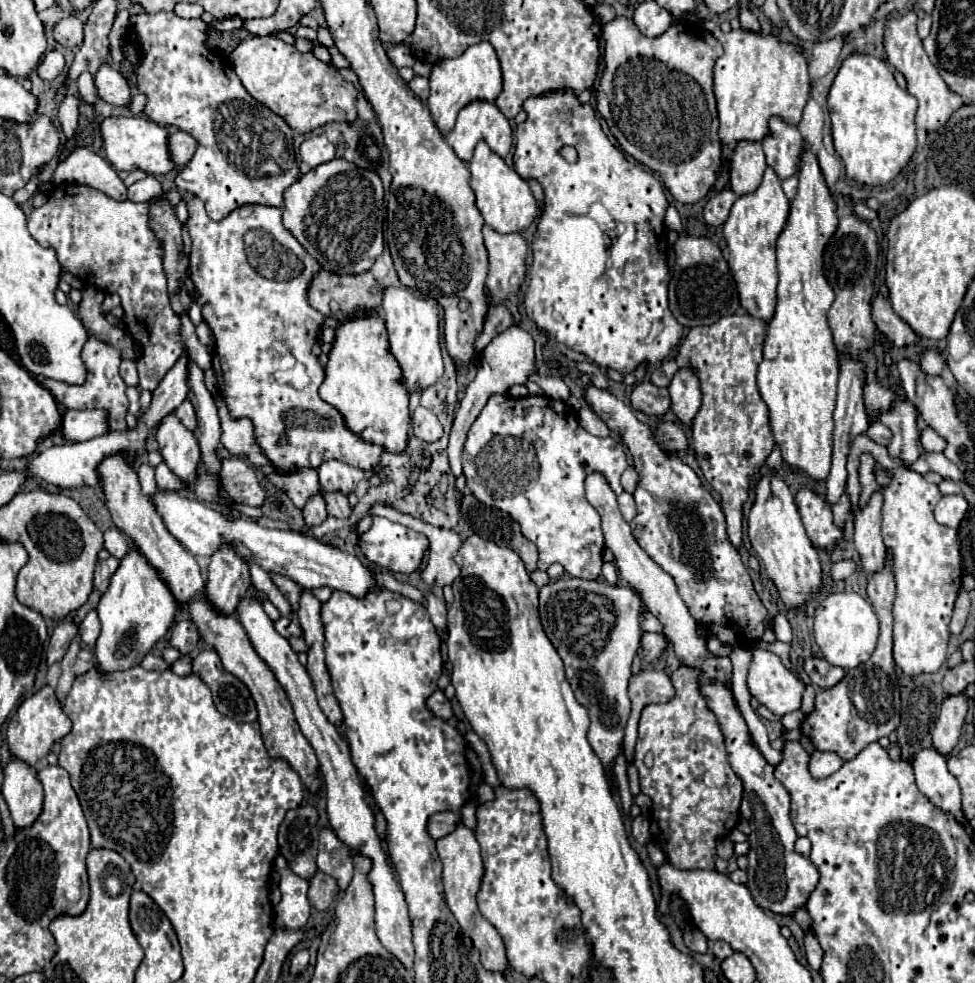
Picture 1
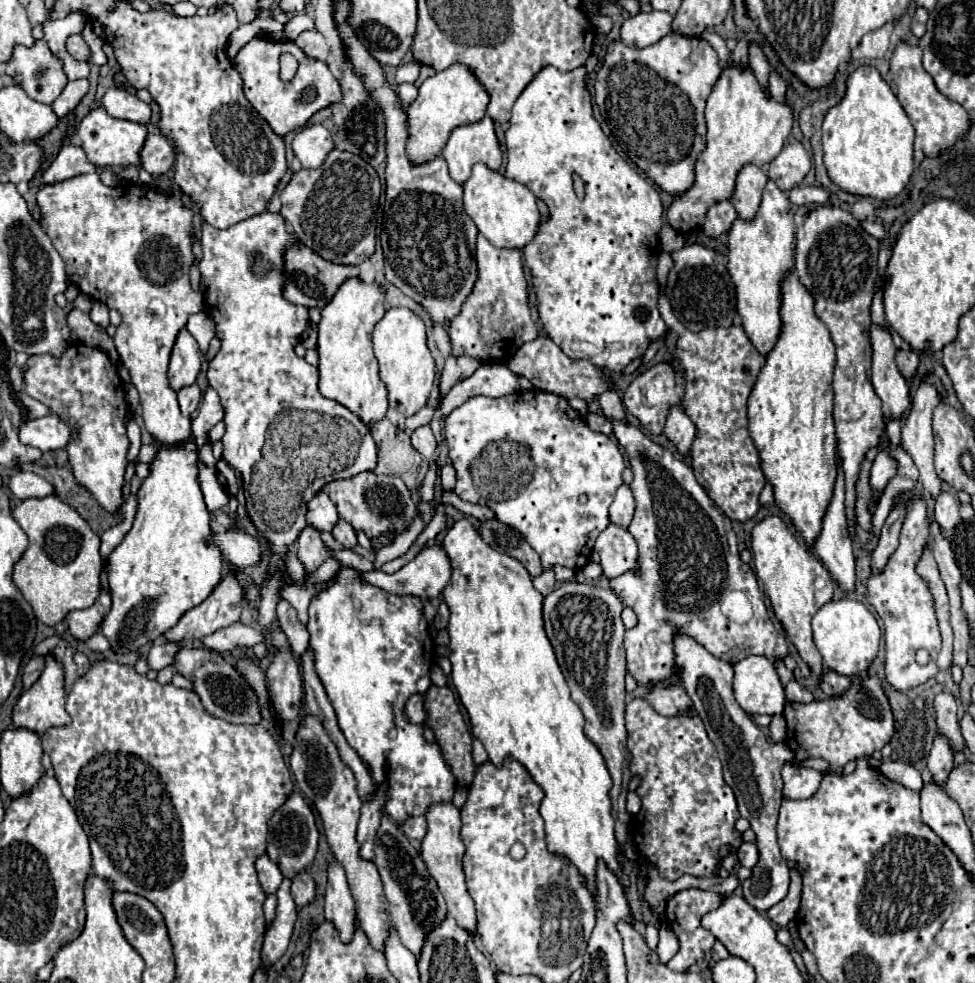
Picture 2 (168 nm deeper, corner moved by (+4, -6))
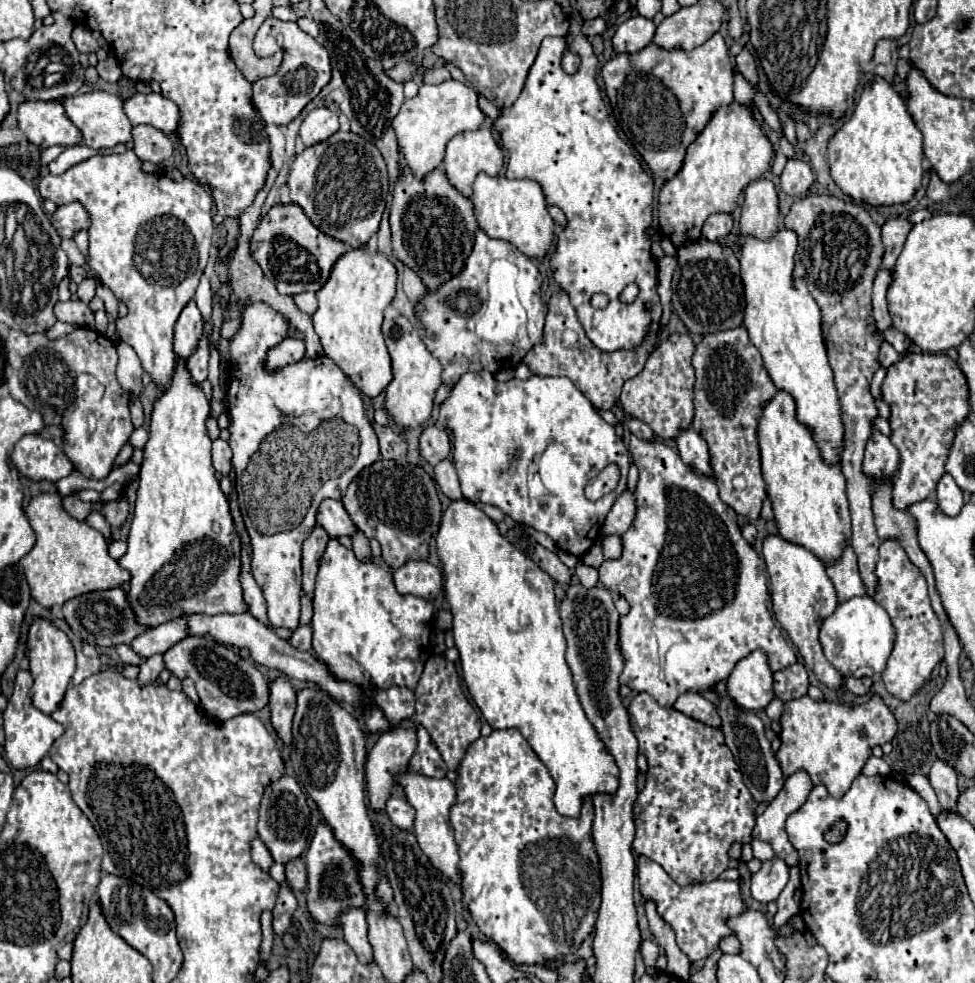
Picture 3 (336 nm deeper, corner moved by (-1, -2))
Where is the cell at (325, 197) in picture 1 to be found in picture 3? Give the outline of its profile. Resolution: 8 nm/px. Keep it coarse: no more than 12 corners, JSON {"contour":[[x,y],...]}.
{"contour":[[339,130],[297,154],[287,186],[349,248],[379,230],[381,152]]}

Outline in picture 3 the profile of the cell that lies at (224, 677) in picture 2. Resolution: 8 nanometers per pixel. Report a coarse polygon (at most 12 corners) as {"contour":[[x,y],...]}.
{"contour":[[187,636],[163,654],[211,720],[267,706],[269,682],[229,646]]}

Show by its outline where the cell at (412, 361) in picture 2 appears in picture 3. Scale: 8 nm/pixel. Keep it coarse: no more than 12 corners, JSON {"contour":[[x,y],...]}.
{"contour":[[405,316],[385,320],[385,408],[401,428],[431,416],[441,364]]}

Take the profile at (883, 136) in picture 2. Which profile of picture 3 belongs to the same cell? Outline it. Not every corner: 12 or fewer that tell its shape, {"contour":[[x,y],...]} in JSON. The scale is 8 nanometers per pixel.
{"contour":[[889,82],[865,84],[829,140],[857,202],[913,198],[923,134]]}

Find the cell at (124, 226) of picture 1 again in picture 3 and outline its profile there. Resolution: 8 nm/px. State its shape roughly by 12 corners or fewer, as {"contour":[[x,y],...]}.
{"contour":[[95,154],[39,194],[89,212],[87,266],[165,392],[213,198]]}

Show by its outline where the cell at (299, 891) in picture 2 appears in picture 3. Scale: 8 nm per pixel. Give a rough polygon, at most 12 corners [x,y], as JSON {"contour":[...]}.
{"contour":[[305,860],[285,864],[287,884],[293,892],[305,890]]}

